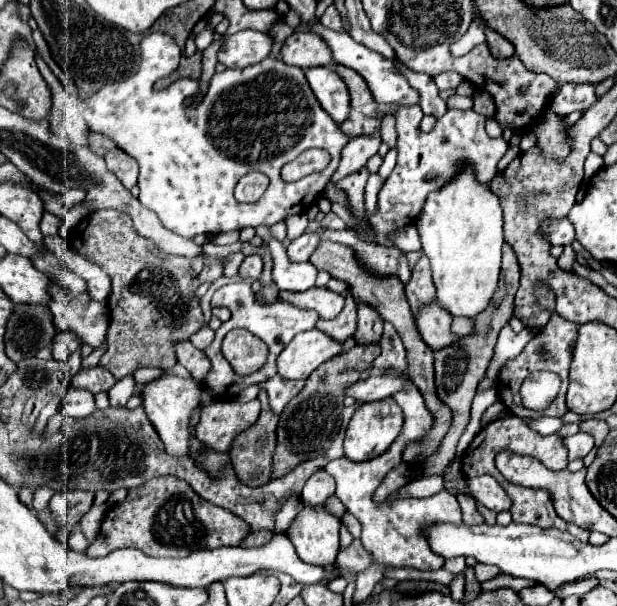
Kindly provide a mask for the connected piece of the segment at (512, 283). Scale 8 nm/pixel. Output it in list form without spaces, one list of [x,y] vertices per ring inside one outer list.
[[[504,243],[500,281],[498,281],[498,287],[496,287],[496,291],[494,291],[494,295],[490,299],[490,305],[482,313],[478,313],[474,317],[474,333],[458,337],[454,343],[450,343],[448,347],[444,347],[444,349],[440,349],[440,351],[434,353],[436,391],[438,391],[440,399],[446,405],[450,405],[450,409],[454,413],[454,419],[452,419],[452,427],[450,427],[448,435],[444,437],[442,445],[438,447],[438,451],[422,463],[422,467],[424,467],[420,471],[422,475],[434,475],[434,473],[442,475],[444,467],[454,459],[454,455],[456,455],[456,443],[458,443],[460,435],[464,433],[466,425],[470,423],[470,405],[472,405],[472,399],[476,395],[478,383],[484,379],[488,361],[492,359],[492,351],[494,351],[498,333],[510,321],[510,317],[514,313],[514,295],[518,291],[518,285],[520,285],[520,263],[516,259],[516,253],[514,253],[512,245]]]

